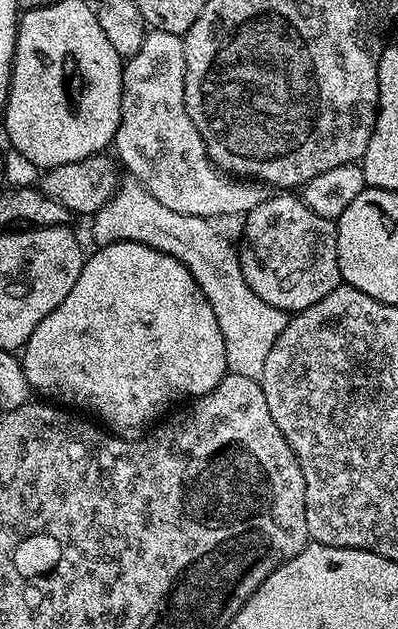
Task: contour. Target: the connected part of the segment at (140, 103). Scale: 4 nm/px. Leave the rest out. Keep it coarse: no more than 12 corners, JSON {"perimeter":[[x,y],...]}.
{"perimeter":[[147,30],[122,68],[113,154],[175,213],[245,217],[184,101],[184,39]]}

